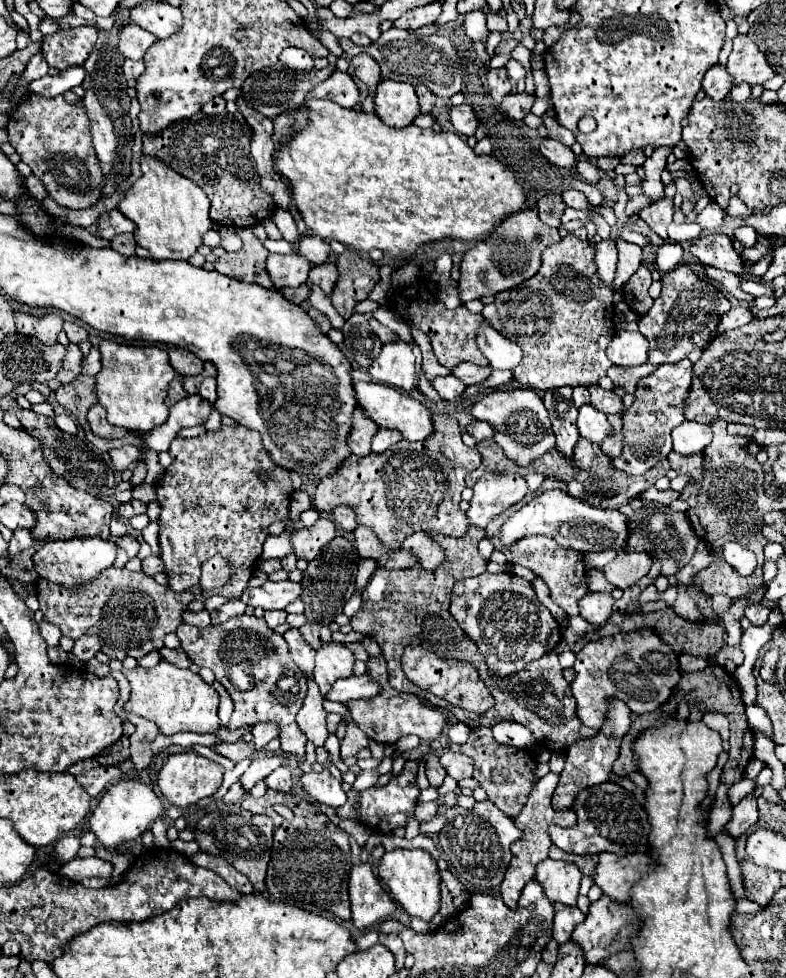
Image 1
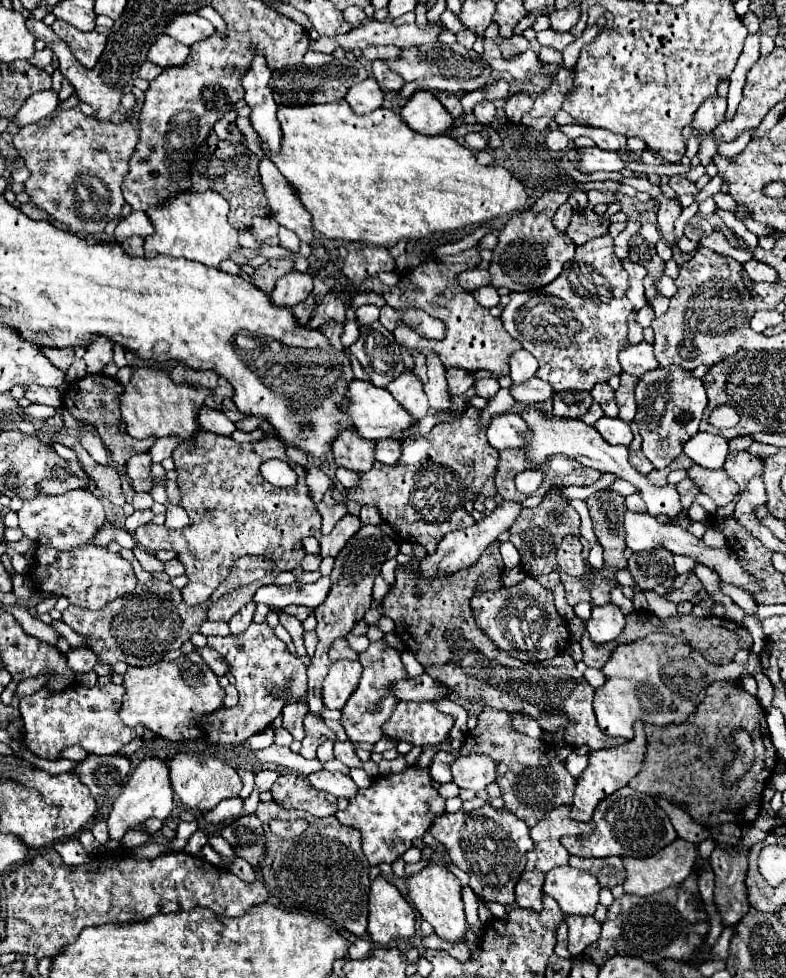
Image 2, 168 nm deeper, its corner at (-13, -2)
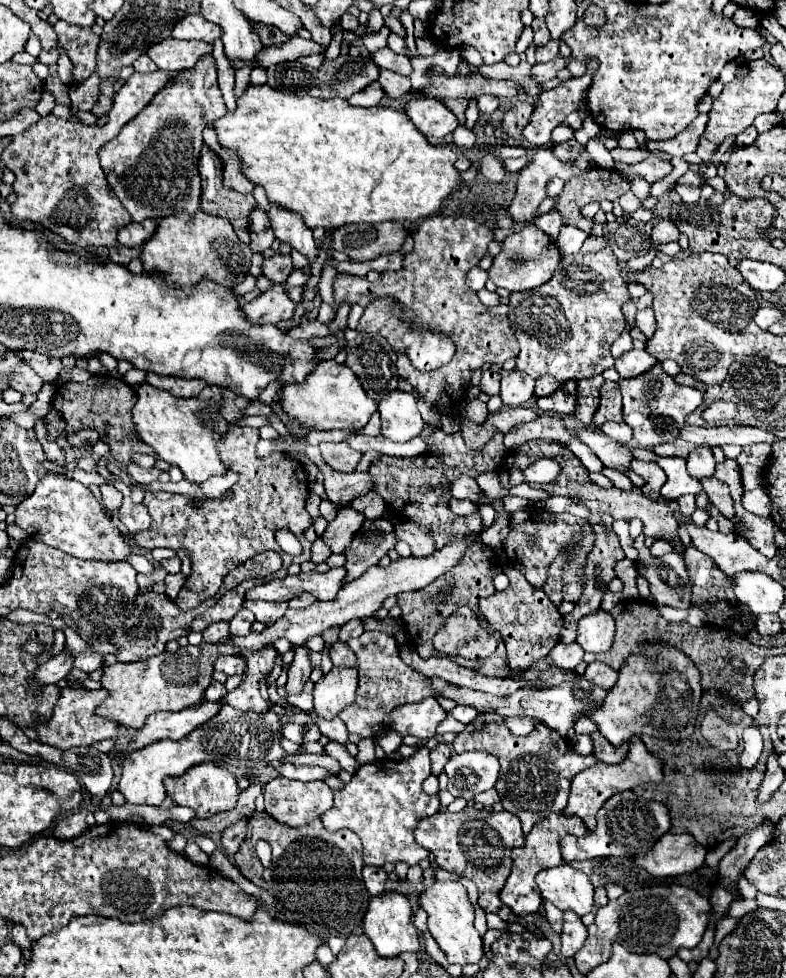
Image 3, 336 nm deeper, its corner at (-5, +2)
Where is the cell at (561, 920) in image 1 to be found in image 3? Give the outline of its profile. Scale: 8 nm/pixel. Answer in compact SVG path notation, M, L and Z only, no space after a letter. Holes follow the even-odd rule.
M564 912L564 928L562 928L562 956L564 958L572 958L586 940L588 932L586 926L580 922L578 914L574 912Z

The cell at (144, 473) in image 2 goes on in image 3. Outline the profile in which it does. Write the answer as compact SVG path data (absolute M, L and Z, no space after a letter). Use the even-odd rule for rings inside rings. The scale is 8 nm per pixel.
M128 464L128 474L134 478L134 482L138 482L138 484L150 484L150 482L154 482L154 480L158 480L158 476L160 476L160 470L156 470L156 468L140 468L140 466L136 466L136 464Z

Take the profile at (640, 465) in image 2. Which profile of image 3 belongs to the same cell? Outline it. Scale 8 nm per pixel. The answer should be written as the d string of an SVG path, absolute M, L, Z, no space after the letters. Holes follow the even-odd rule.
M634 460L630 464L630 470L634 470L636 474L640 474L644 478L644 486L642 486L642 492L644 494L658 494L660 488L666 484L666 474L664 470L654 464L654 462L644 462L644 460Z

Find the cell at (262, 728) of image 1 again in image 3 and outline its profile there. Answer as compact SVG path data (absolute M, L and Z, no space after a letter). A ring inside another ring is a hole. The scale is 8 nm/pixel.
M296 646L294 648L294 660L288 668L288 682L286 690L288 694L298 694L302 692L306 680L310 678L312 664L310 664L310 650L306 646Z

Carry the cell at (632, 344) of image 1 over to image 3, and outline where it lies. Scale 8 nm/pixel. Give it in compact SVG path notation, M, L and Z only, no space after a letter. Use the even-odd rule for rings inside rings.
M632 348L630 352L626 352L624 356L620 356L616 360L616 370L622 378L636 378L646 374L652 366L656 366L658 360L654 356L650 356L646 350L636 350Z

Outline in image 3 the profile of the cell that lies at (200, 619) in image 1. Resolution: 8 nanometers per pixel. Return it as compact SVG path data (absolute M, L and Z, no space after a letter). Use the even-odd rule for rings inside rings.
M214 622L212 626L208 626L204 632L204 642L220 642L220 638L228 638L230 636L230 628L228 628L228 622Z

